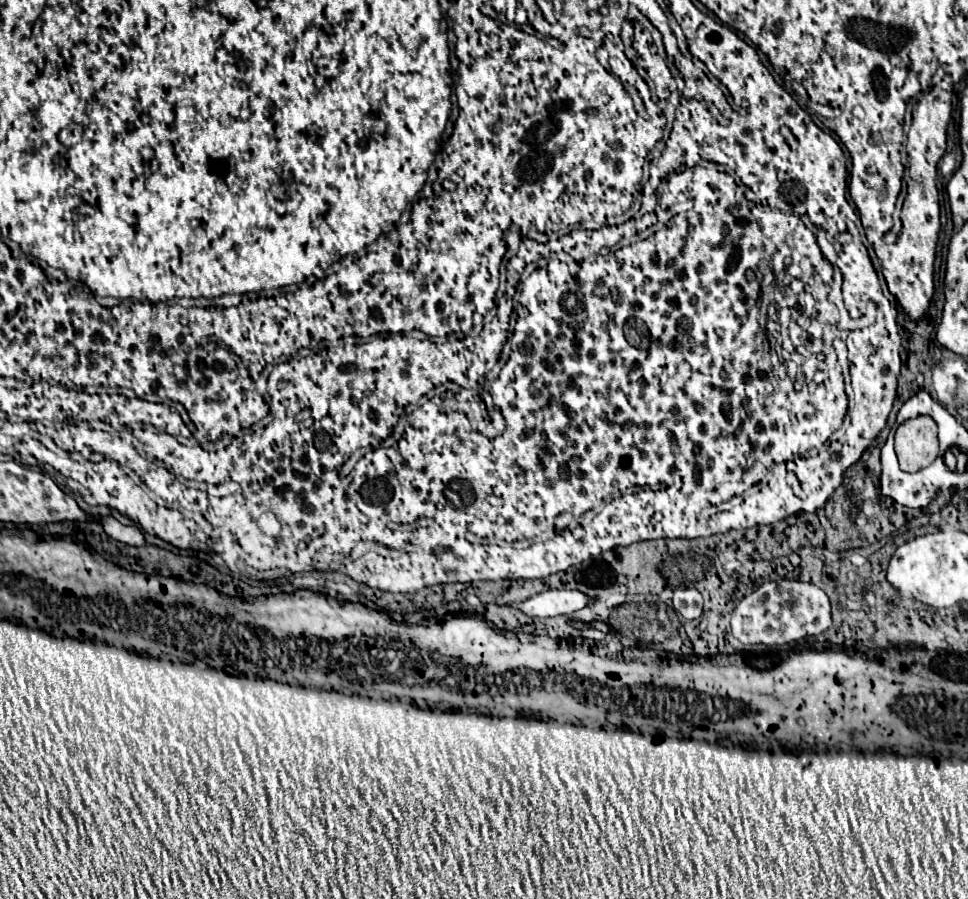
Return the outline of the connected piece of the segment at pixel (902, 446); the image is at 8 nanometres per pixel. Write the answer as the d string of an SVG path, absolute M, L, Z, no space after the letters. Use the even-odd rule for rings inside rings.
M930 417L904 421L896 431L894 447L902 471L914 473L928 467L938 455L936 423Z

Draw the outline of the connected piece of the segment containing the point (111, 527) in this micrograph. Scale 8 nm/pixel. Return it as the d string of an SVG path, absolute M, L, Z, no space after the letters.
M102 515L100 517L100 523L102 523L104 531L112 539L122 541L122 543L128 543L128 545L144 545L144 535L142 535L142 531L138 527L134 527L134 525L122 525L112 515Z

